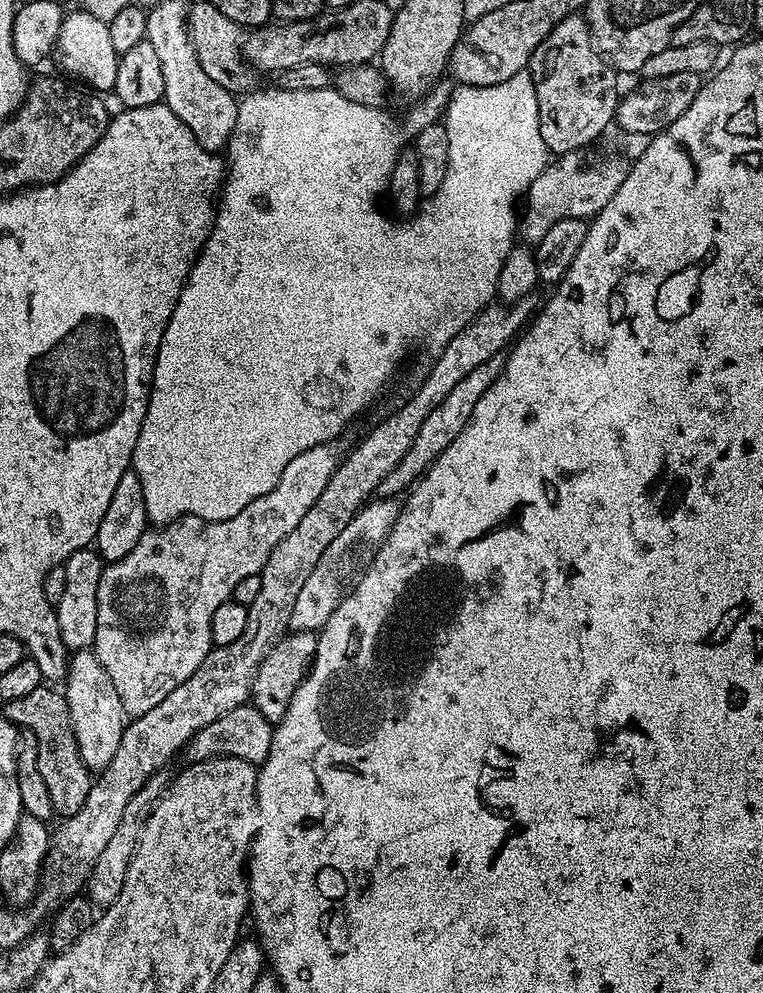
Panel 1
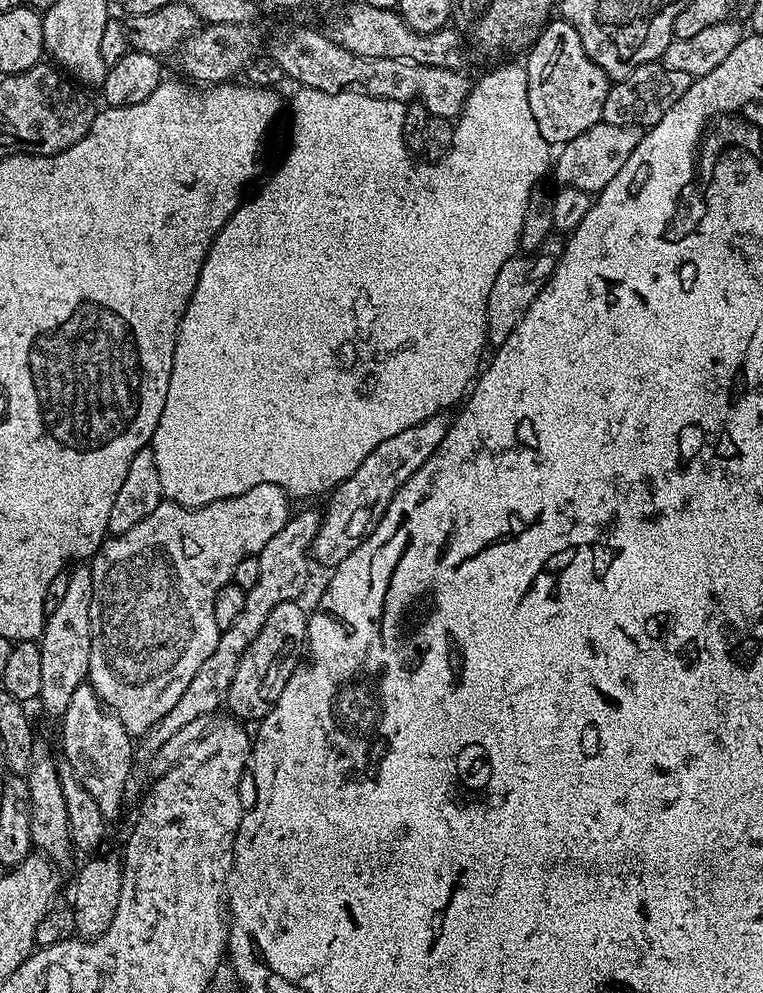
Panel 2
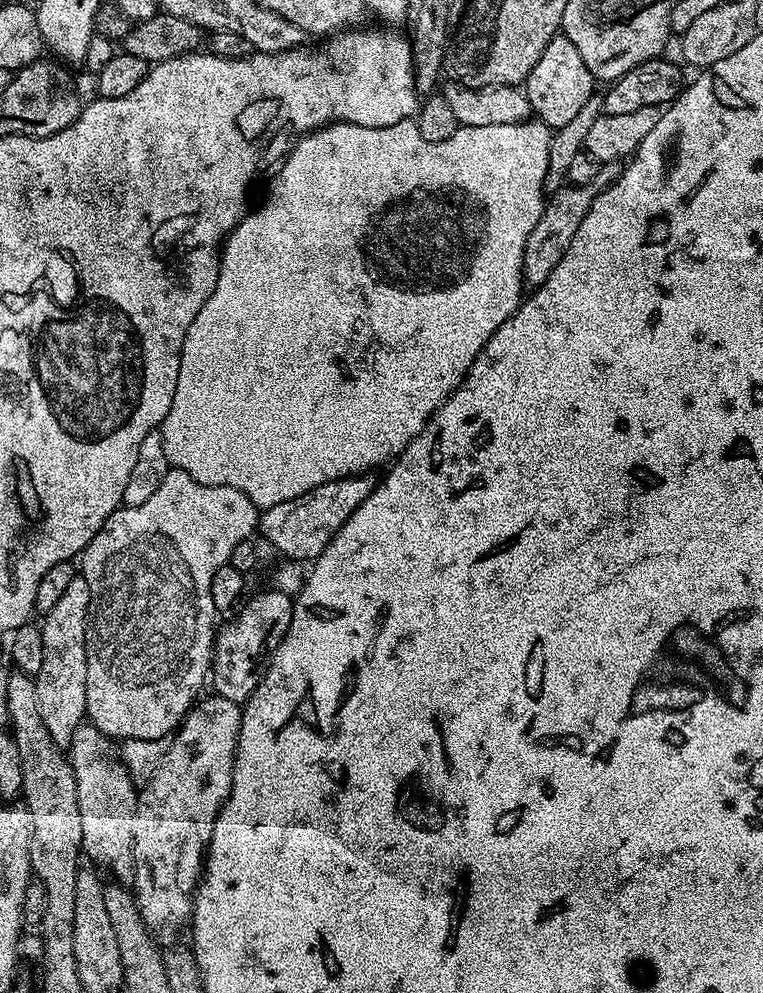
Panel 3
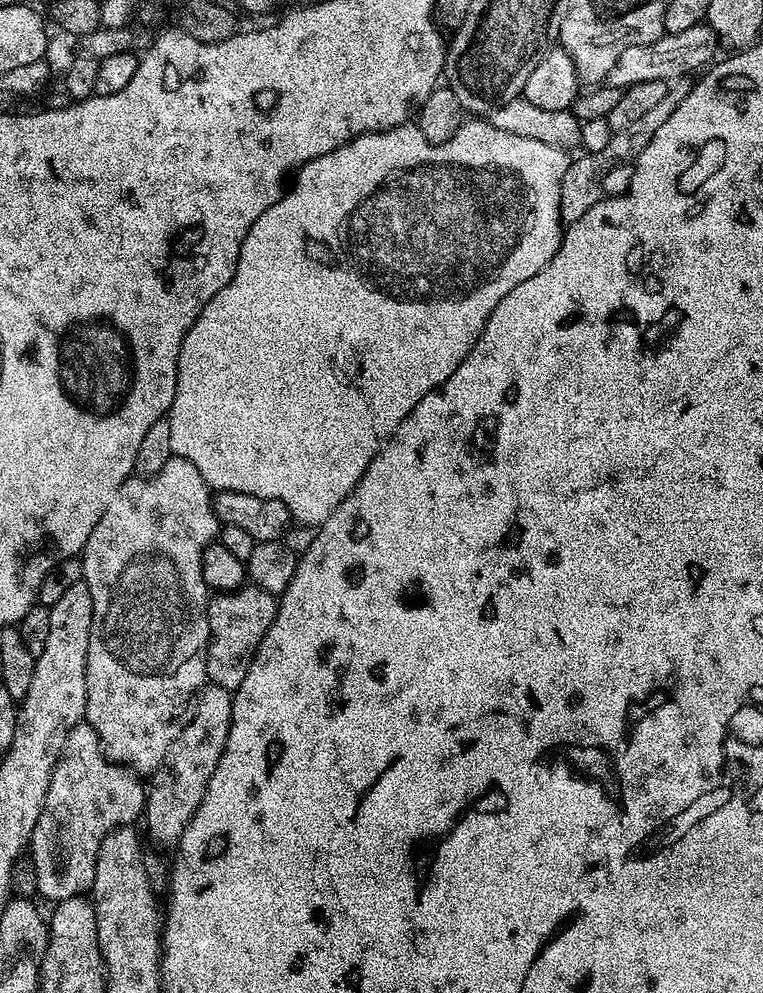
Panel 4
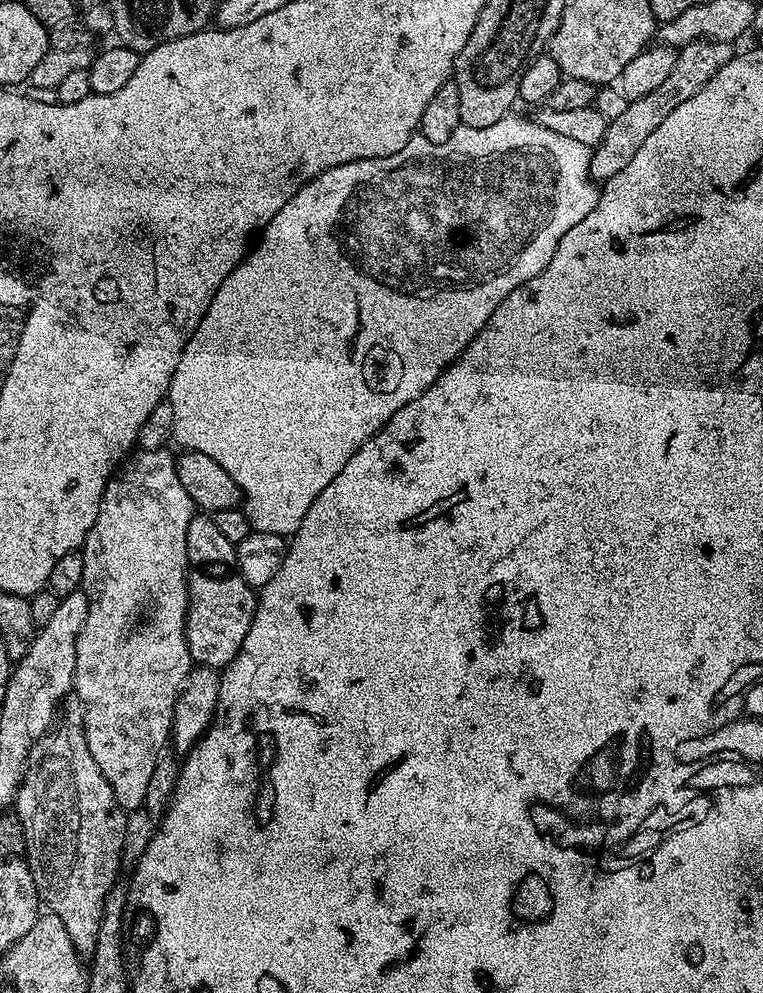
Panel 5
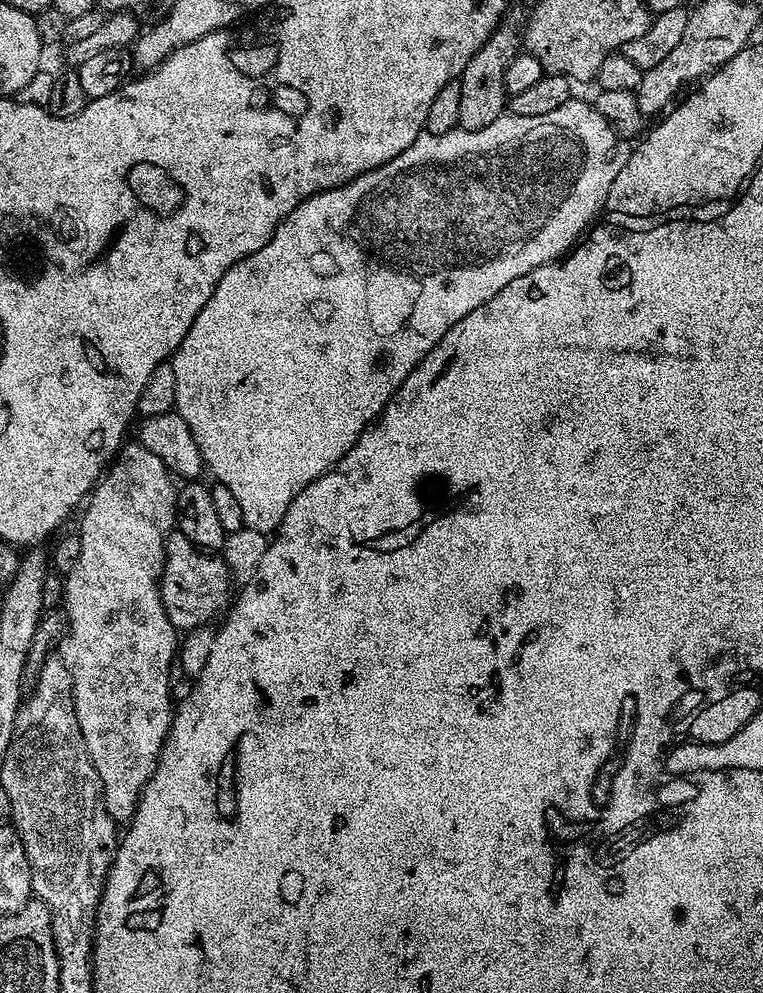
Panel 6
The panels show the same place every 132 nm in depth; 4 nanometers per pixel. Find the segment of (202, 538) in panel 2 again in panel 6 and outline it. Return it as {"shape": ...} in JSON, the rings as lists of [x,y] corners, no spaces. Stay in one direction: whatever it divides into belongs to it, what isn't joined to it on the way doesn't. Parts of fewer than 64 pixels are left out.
{"shape":[[[138,442],[125,443],[116,453],[110,471],[90,493],[90,503],[83,509],[83,512],[85,511],[84,517],[81,518],[80,529],[78,529],[82,550],[78,554],[78,562],[74,565],[74,570],[70,570],[64,576],[62,612],[66,617],[66,635],[62,641],[62,655],[66,662],[66,670],[70,670],[78,726],[82,730],[86,750],[92,756],[96,773],[100,776],[104,790],[104,805],[110,818],[117,822],[127,822],[136,813],[144,787],[150,782],[156,769],[160,751],[166,747],[168,729],[172,727],[174,715],[174,699],[172,700],[172,688],[168,685],[168,679],[172,676],[172,668],[174,672],[174,661],[178,656],[178,629],[172,625],[170,618],[166,618],[166,610],[162,606],[162,598],[160,597],[159,581],[164,569],[164,541],[168,539],[168,534],[173,531],[176,522],[177,485],[172,484],[171,479],[173,480],[173,477],[169,475],[167,466],[162,462],[162,458],[158,458],[158,454],[150,454],[150,450],[146,450],[146,446],[142,446]]]}

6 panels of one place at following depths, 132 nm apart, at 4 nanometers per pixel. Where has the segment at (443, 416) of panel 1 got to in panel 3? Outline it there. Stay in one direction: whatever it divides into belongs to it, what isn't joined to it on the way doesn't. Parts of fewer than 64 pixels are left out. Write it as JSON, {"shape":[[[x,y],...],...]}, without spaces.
{"shape":[[[368,474],[347,476],[334,482],[326,482],[318,486],[307,496],[299,500],[278,502],[274,506],[263,509],[258,516],[258,532],[265,536],[278,551],[281,557],[297,562],[315,562],[326,550],[326,546],[342,530],[342,526],[366,502],[374,487],[373,477]]]}

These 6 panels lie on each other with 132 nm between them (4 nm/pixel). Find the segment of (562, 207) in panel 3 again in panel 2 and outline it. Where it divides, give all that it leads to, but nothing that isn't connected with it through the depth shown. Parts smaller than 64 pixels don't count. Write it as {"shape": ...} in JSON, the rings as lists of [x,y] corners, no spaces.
{"shape":[[[550,238],[540,247],[539,252],[514,255],[508,259],[506,266],[502,266],[502,270],[498,270],[494,278],[494,286],[490,289],[486,310],[489,345],[499,346],[502,342],[506,342],[506,338],[510,338],[510,334],[514,334],[514,326],[522,322],[526,310],[530,310],[530,302],[538,298],[538,294],[544,288],[544,283],[552,277],[552,271],[556,268],[561,251],[561,241]]]}

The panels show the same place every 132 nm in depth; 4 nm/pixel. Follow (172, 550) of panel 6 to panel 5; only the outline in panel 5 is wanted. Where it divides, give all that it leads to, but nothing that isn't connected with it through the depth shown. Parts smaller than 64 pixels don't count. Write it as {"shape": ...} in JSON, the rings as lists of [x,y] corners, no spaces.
{"shape":[[[196,570],[188,577],[186,642],[193,661],[206,668],[222,670],[238,654],[250,622],[254,622],[258,592],[238,574],[207,576],[204,572],[207,571]]]}

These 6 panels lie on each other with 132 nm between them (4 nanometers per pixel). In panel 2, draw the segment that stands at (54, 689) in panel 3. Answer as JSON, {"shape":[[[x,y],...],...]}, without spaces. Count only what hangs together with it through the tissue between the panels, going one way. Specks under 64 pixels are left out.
{"shape":[[[73,567],[68,572],[66,595],[62,597],[62,602],[58,602],[58,610],[54,610],[54,614],[46,617],[44,635],[38,641],[42,650],[42,690],[38,697],[38,704],[56,718],[63,717],[64,711],[70,706],[70,698],[74,698],[74,690],[78,690],[78,686],[85,683],[88,678],[92,641],[91,601],[91,567]]]}

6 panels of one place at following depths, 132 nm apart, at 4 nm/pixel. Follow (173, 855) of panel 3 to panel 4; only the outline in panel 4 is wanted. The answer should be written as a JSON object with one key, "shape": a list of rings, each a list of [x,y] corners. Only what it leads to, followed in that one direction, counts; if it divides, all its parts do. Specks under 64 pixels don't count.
{"shape":[[[205,683],[195,697],[191,712],[187,717],[188,725],[186,720],[174,742],[170,742],[162,766],[158,766],[146,784],[144,816],[148,820],[149,834],[160,844],[179,845],[190,818],[194,818],[206,794],[206,786],[226,750],[232,717],[232,692],[217,684]]]}

